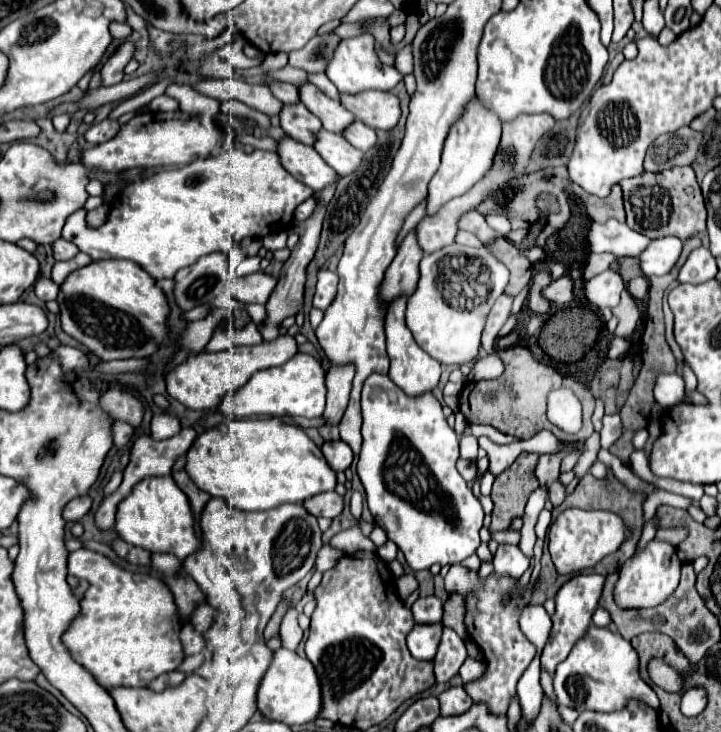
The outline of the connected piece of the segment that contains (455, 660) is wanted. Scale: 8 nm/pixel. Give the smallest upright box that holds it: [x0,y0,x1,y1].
[434,628,466,684]

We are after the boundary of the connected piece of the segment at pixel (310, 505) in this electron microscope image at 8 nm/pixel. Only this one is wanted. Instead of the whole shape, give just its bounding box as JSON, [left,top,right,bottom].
[306,492,344,518]

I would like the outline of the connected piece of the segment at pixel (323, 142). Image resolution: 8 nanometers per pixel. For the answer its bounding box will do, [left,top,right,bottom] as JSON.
[314,130,362,176]

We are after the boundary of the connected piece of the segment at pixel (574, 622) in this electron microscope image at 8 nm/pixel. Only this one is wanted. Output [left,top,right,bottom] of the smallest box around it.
[540,574,604,676]

